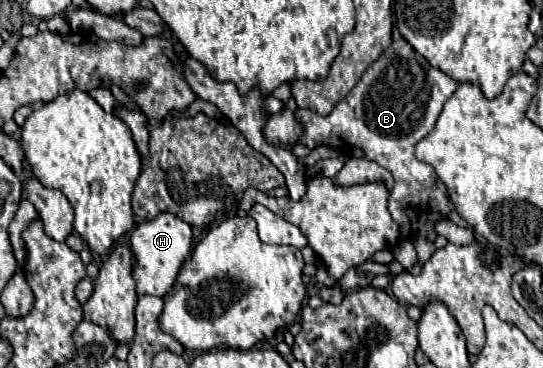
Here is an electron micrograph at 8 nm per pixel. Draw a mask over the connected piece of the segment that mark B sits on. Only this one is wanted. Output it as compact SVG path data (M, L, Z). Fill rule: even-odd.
M395 39L391 47L387 47L383 55L365 69L361 81L327 117L309 109L297 109L297 119L305 127L299 143L311 149L317 145L329 145L345 155L353 155L353 145L359 145L367 159L385 167L395 179L389 195L389 213L399 225L399 235L407 241L435 241L435 225L455 207L449 199L447 187L435 175L435 169L417 161L415 143L433 131L443 103L455 93L455 89L455 79L431 67L405 39Z

